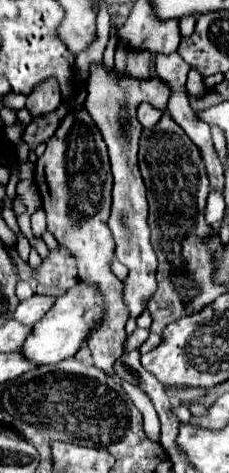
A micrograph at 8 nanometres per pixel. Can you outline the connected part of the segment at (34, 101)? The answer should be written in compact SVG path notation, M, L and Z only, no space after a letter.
M55 79L45 81L45 85L37 87L29 97L27 97L27 111L31 117L41 117L51 111L55 111L61 105L61 91Z

